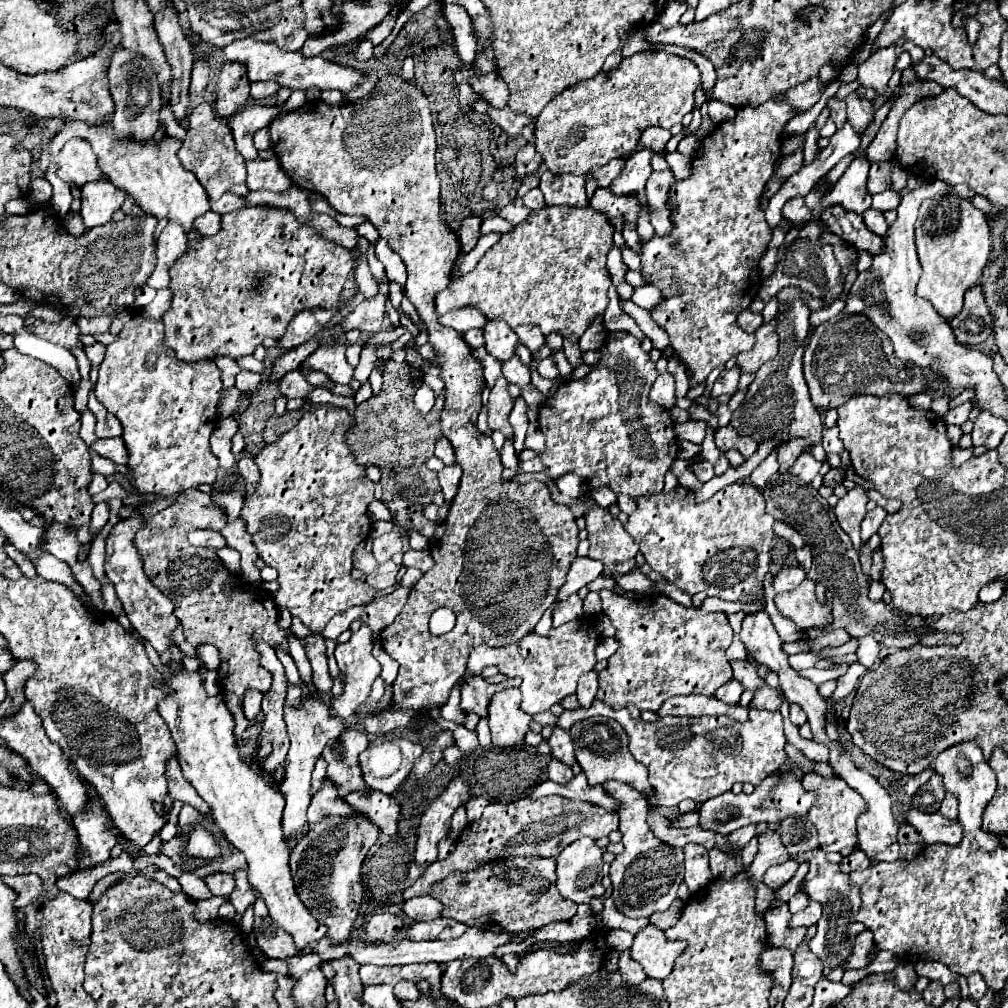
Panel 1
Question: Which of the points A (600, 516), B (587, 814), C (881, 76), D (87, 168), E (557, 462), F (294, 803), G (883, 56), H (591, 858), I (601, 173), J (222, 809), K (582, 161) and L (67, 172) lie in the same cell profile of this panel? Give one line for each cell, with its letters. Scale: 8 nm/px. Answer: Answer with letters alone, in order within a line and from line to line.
A
B
C G
D L
E
F
H
I
J
K

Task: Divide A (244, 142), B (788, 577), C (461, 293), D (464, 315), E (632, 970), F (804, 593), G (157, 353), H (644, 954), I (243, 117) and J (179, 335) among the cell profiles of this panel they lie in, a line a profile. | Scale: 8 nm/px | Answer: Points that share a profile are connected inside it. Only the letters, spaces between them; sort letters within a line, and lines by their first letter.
A I
B
C
D
E
F
G
H
J

